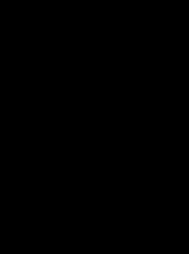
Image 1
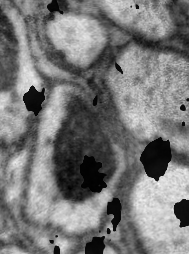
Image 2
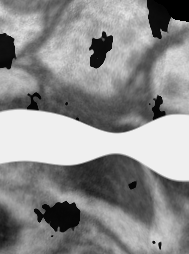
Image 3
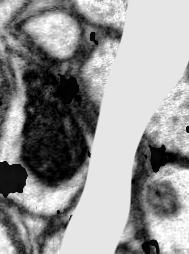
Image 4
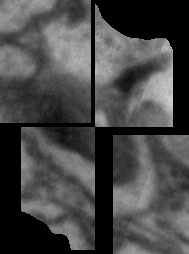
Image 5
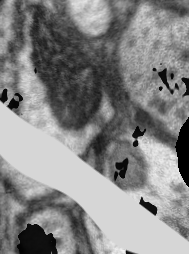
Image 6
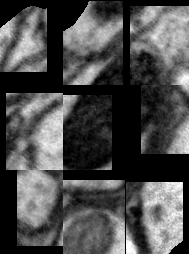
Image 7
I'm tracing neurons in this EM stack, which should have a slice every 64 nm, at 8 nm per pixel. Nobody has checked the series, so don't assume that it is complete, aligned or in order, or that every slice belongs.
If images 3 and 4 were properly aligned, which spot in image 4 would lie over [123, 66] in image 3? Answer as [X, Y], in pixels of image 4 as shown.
[163, 138]

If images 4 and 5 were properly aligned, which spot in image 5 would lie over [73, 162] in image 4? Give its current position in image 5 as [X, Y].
[129, 153]

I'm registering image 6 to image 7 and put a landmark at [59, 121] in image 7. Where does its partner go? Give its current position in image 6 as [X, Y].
[31, 109]

